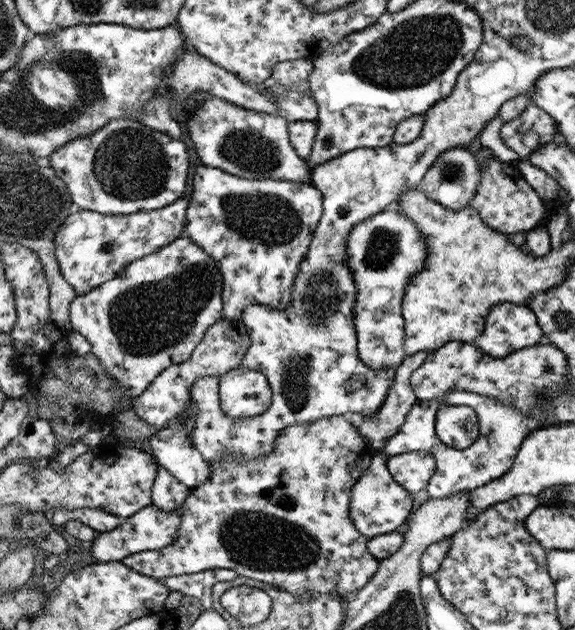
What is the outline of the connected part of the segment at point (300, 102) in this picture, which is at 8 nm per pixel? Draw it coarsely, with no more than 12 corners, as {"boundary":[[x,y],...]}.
{"boundary":[[290,90],[276,95],[281,117],[290,123],[316,122],[312,97]]}

